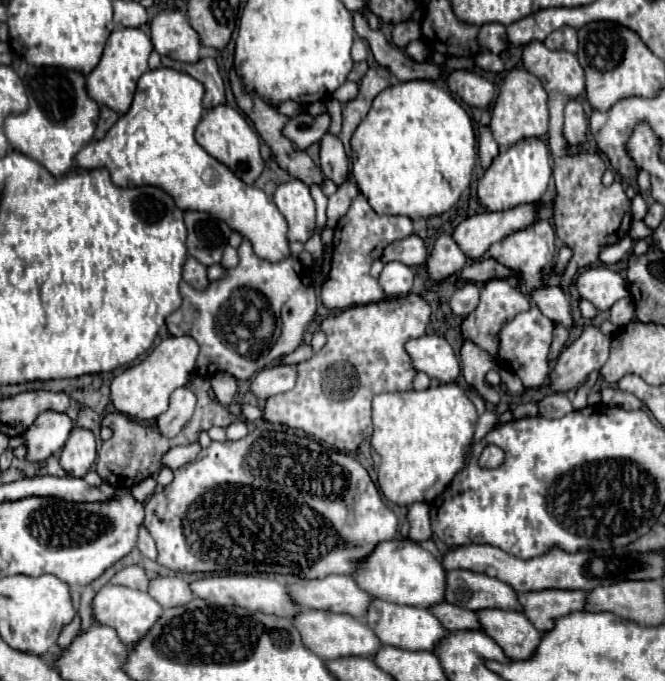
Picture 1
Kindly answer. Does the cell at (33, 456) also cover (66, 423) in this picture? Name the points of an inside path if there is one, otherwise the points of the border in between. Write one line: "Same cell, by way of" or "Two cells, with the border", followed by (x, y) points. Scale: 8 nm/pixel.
Same cell, by way of (46, 449)

